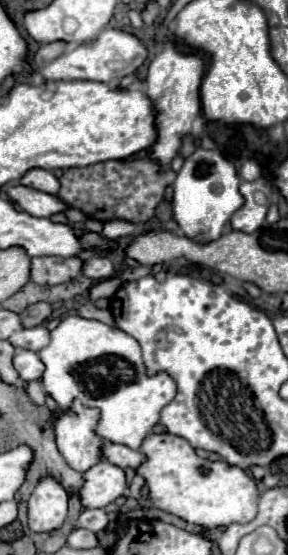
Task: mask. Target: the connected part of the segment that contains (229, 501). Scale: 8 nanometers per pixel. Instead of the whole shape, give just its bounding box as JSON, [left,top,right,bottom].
[136,432,258,530]

